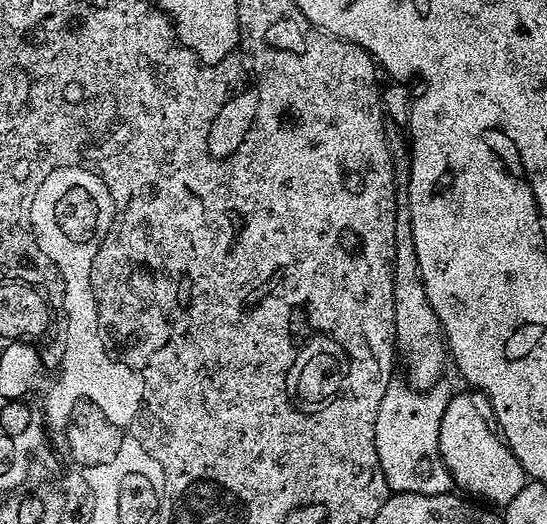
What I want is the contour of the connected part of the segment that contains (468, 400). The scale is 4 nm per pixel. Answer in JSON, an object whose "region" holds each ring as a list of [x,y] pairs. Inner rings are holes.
{"region":[[[465,388],[462,394],[450,397],[447,412],[443,412],[443,424],[439,424],[439,452],[447,472],[451,472],[454,487],[482,503],[504,508],[523,492],[527,481],[525,469],[501,437],[488,396],[479,390]]]}

